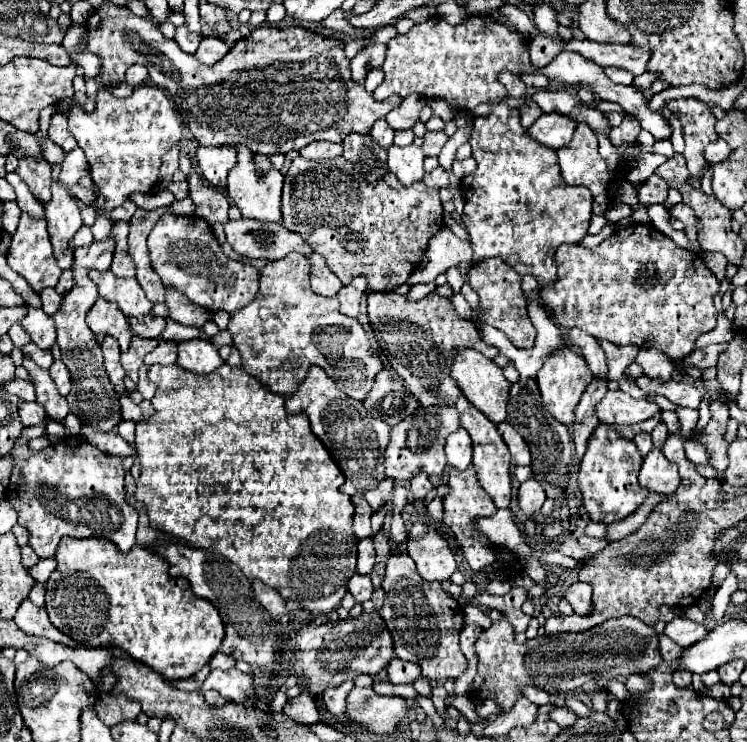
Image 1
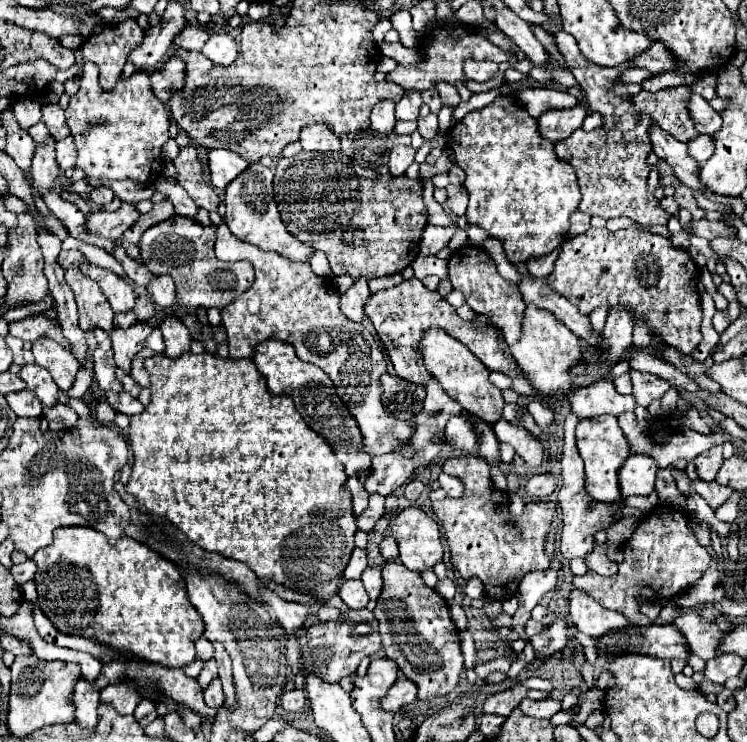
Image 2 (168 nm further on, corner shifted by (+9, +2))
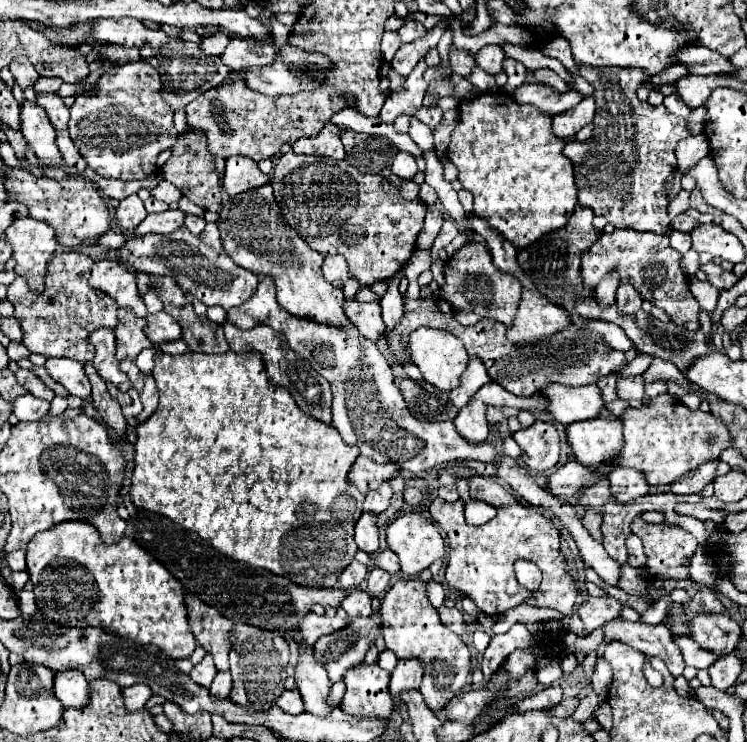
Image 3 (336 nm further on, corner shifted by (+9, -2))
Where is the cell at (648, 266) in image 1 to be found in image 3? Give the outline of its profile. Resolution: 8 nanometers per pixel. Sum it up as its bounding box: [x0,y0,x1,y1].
[582,229,700,331]

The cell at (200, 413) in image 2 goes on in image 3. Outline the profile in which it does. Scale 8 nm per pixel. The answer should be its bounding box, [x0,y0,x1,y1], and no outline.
[130,351,364,587]

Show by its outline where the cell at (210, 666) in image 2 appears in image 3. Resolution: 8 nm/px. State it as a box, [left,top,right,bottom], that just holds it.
[190,653,218,689]

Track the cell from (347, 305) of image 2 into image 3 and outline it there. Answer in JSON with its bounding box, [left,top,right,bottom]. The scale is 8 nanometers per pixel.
[346,301,386,341]

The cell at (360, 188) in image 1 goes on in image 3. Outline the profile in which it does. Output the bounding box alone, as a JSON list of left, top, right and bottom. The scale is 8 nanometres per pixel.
[272,131,426,285]

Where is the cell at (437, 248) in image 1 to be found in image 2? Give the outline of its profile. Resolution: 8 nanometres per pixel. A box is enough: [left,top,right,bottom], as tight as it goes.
[418,225,454,256]

